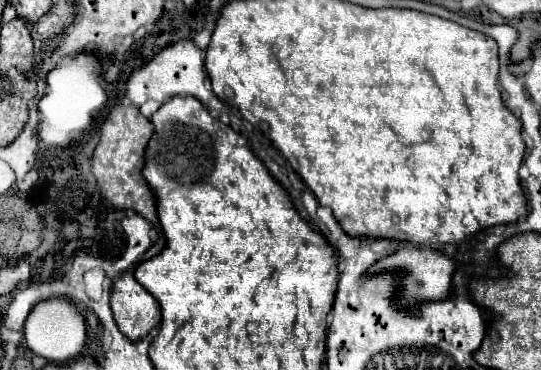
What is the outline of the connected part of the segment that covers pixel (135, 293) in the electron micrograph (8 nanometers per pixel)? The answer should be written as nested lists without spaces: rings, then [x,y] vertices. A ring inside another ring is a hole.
[[[125,272],[111,290],[111,310],[117,328],[131,342],[137,342],[149,334],[161,322],[159,302],[135,280],[131,272]]]

